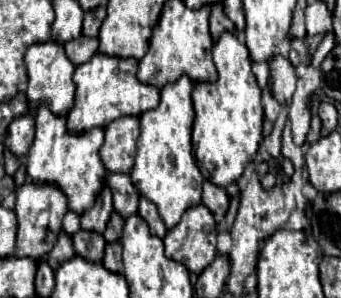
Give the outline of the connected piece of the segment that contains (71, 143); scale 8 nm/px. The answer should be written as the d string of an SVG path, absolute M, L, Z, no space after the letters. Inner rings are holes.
M41 106L35 114L35 142L27 154L27 176L37 184L57 186L67 196L69 210L81 216L81 212L85 212L85 208L91 208L93 200L97 200L97 192L101 192L101 180L107 180L107 170L99 158L101 146L101 128L71 136L67 132L67 120Z

